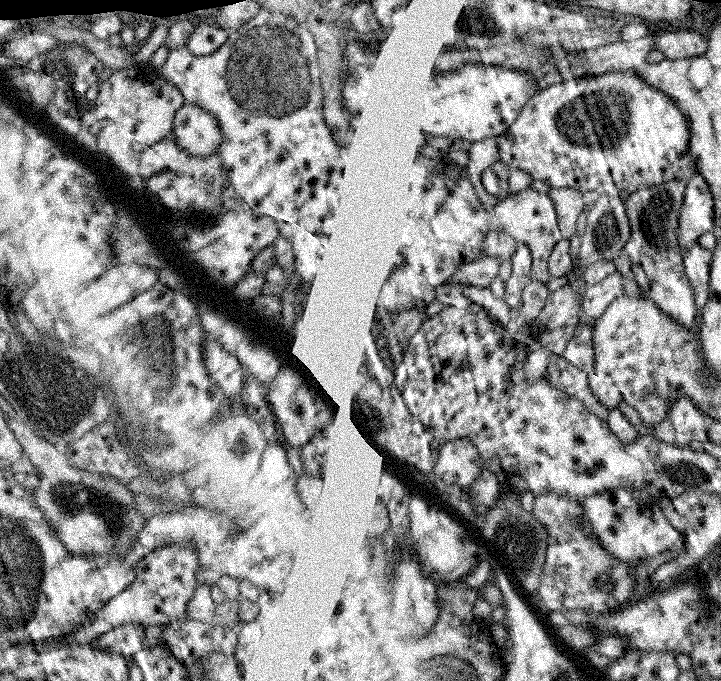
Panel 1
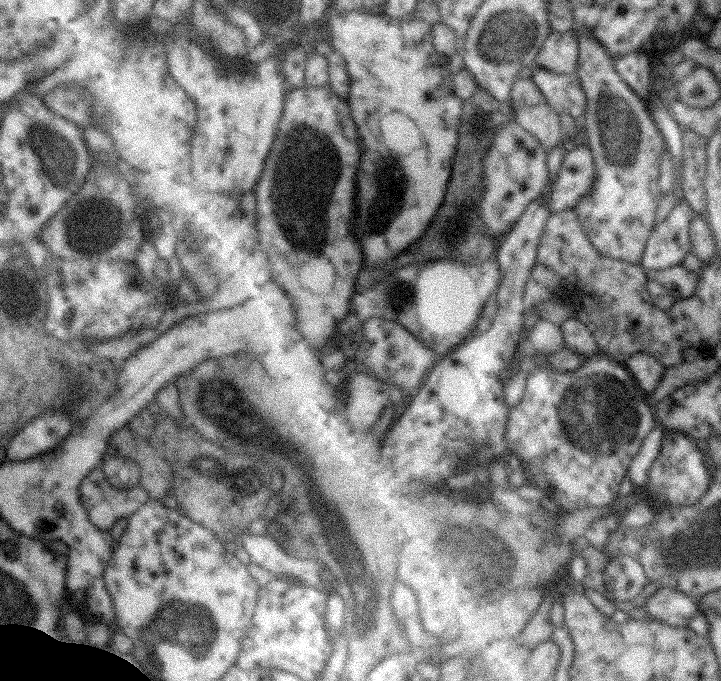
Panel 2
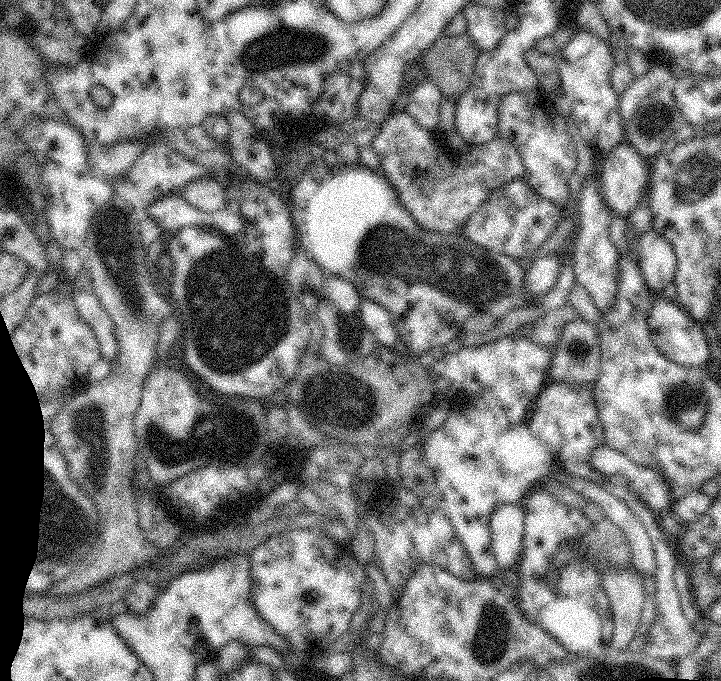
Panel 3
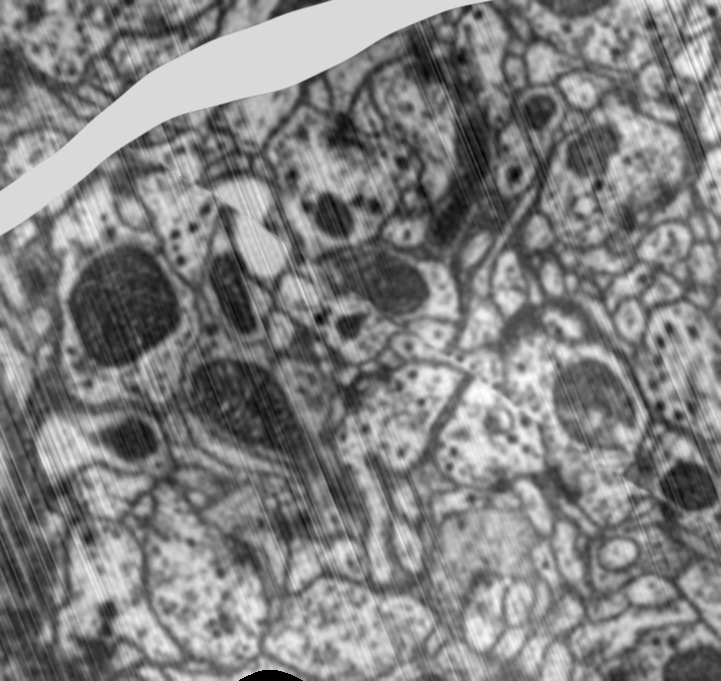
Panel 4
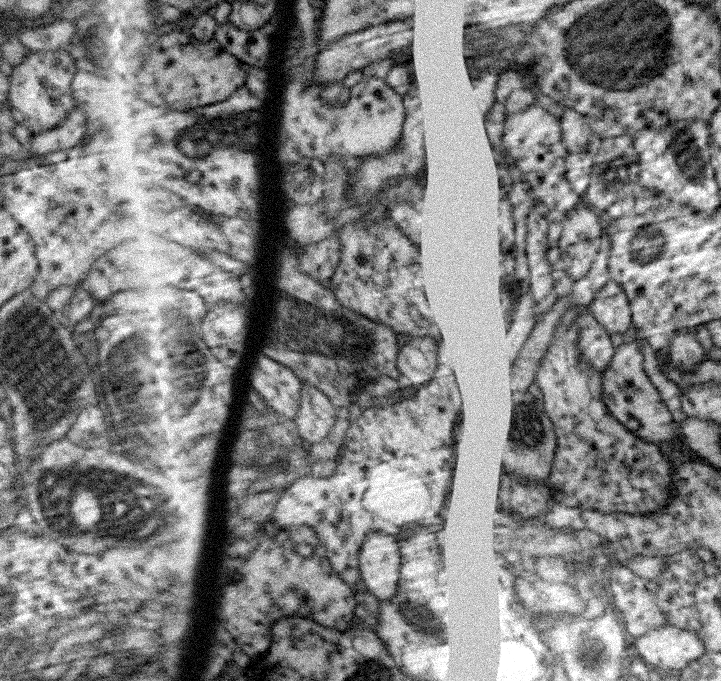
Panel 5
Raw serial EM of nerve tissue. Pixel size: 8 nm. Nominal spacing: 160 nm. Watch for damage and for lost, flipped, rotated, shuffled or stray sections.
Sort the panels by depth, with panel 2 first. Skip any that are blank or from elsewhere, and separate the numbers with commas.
2, 4, 3, 5, 1

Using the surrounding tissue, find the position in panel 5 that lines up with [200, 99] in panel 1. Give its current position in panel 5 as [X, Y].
[251, 63]

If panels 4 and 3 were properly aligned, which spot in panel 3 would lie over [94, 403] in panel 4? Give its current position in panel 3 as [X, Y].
[207, 409]

